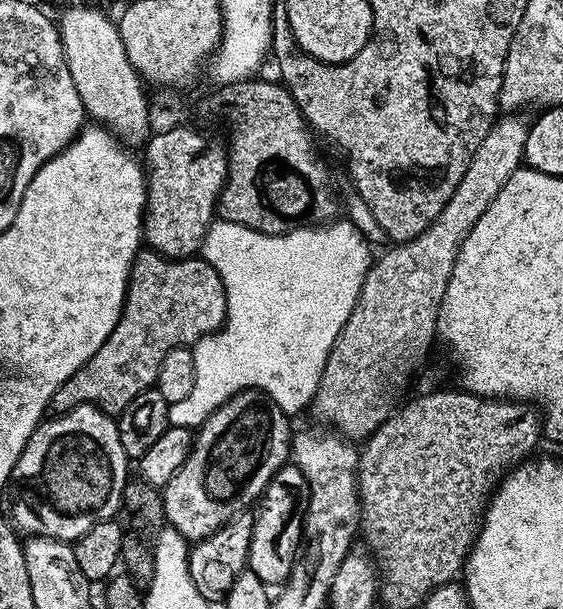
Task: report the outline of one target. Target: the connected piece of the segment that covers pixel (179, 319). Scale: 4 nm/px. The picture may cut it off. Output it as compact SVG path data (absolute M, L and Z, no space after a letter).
M142 250L137 253L129 271L129 285L125 288L125 304L121 308L121 317L111 330L107 342L95 350L95 354L51 398L48 411L53 416L62 416L65 412L89 404L108 416L118 417L121 411L130 404L143 390L154 387L157 383L159 366L167 354L176 348L188 348L205 336L210 336L225 322L227 298L225 287L219 274L203 258L186 258L172 260L162 252Z

